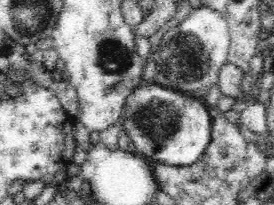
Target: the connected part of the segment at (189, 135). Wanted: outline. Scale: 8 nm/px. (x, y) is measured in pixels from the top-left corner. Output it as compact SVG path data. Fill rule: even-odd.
M162 85L133 89L125 102L123 130L133 142L137 154L143 155L150 163L161 162L175 167L190 166L201 159L211 141L213 112L206 103L169 88L163 89Z

